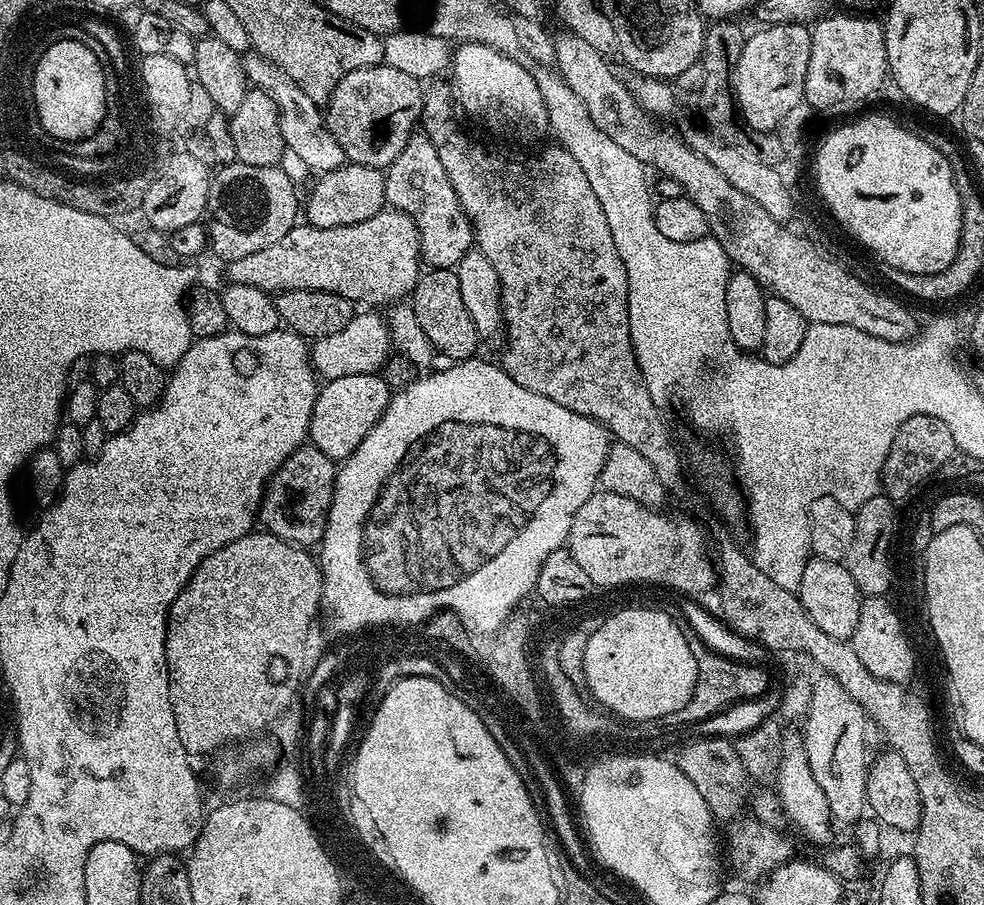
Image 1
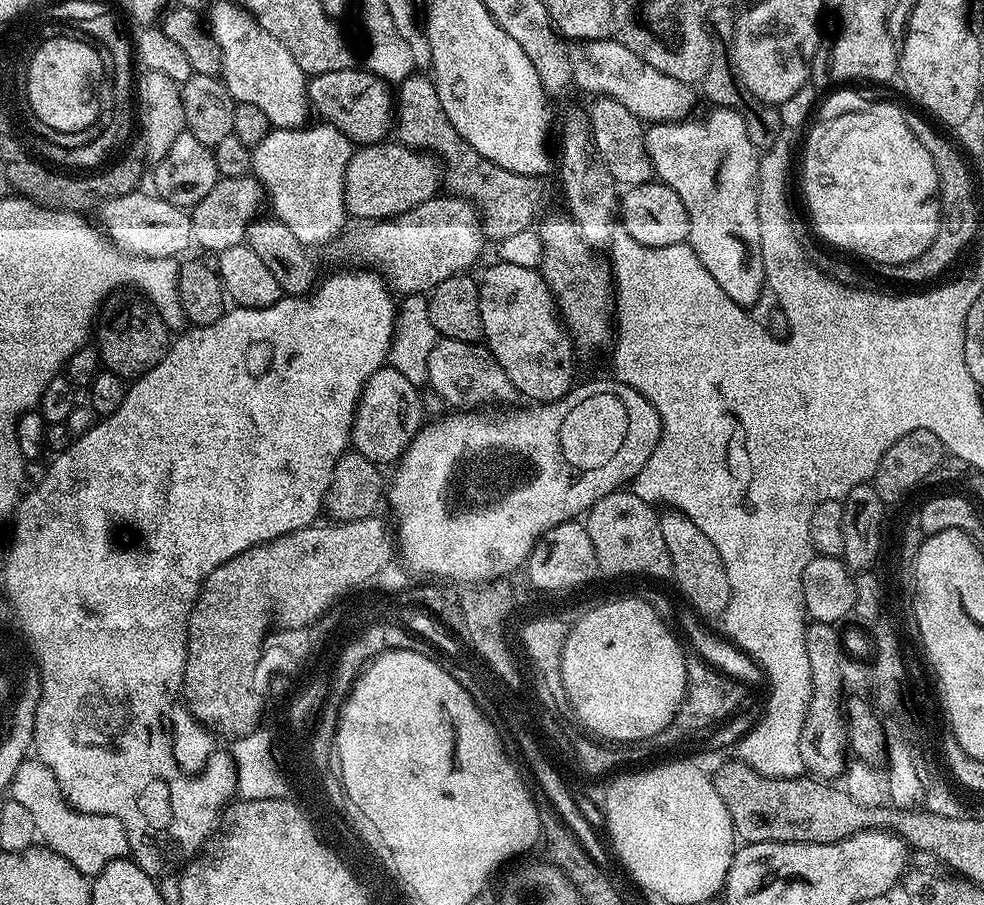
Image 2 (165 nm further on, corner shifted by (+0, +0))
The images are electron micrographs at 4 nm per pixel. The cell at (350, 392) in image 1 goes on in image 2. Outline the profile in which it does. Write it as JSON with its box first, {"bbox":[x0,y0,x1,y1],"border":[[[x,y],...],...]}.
{"bbox":[350,366,425,466],"border":[[[391,366],[380,368],[365,382],[360,401],[356,404],[350,433],[351,447],[358,454],[365,452],[366,458],[380,460],[384,466],[395,465],[425,423],[420,392],[421,389],[398,369]]]}

